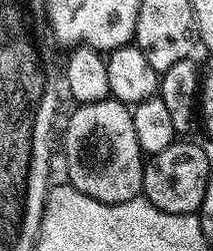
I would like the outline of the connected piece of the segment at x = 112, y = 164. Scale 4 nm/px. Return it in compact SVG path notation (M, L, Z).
M105 99L79 104L75 109L66 123L69 184L76 191L105 205L135 200L142 193L144 154L140 143L136 143L131 106L122 101Z

